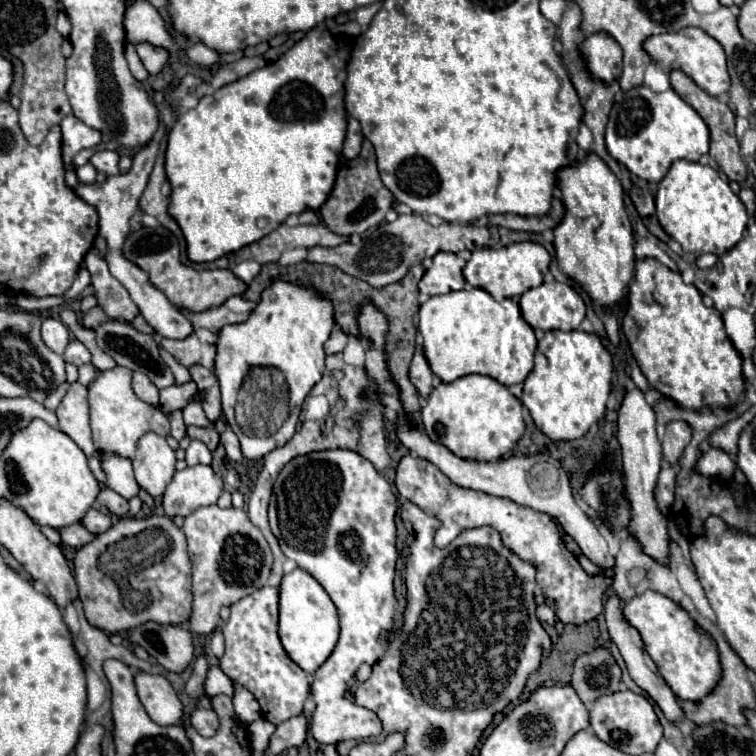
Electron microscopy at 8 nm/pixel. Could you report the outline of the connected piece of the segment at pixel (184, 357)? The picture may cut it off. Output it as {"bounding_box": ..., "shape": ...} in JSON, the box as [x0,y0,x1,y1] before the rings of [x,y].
{"bounding_box":[160,332,216,370],"shape":[[[192,332],[190,336],[182,340],[170,340],[170,338],[160,338],[160,344],[186,368],[192,364],[202,364],[204,368],[212,370],[214,368],[214,356],[216,356],[216,346],[200,342],[198,336]]]}

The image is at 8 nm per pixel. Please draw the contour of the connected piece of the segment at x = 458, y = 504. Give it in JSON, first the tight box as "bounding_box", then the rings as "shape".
{"bounding_box":[396,454,612,624],"shape":[[[408,454],[400,460],[396,470],[396,488],[402,498],[420,506],[426,514],[442,520],[442,530],[436,530],[434,538],[438,548],[446,548],[448,542],[452,542],[466,528],[478,528],[486,524],[492,526],[512,552],[536,566],[536,582],[544,590],[546,598],[554,602],[554,612],[562,624],[584,624],[602,614],[602,598],[612,578],[602,574],[586,574],[576,556],[566,550],[562,534],[548,514],[520,506],[508,498],[496,498],[484,492],[462,488],[454,484],[438,466],[414,454]]]}

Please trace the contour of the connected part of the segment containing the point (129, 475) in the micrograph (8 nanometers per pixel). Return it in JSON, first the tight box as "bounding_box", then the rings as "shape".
{"bounding_box":[100,452,140,500],"shape":[[[100,452],[100,462],[102,462],[102,470],[106,474],[106,486],[108,488],[118,492],[126,500],[130,500],[132,496],[138,494],[140,486],[134,478],[130,458],[118,456],[114,452]]]}

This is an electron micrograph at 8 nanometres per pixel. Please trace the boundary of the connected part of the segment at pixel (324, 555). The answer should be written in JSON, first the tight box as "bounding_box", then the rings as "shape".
{"bounding_box":[270,450,398,744],"shape":[[[324,450],[308,456],[298,456],[288,462],[274,482],[274,494],[270,502],[270,528],[280,542],[286,558],[294,560],[302,570],[312,574],[328,592],[338,608],[340,616],[340,640],[330,658],[316,670],[312,682],[312,696],[316,710],[310,720],[310,732],[320,744],[338,744],[342,740],[362,740],[378,736],[382,724],[372,710],[360,708],[344,698],[348,680],[362,662],[376,664],[388,648],[388,632],[394,628],[396,596],[394,596],[394,572],[396,572],[396,510],[398,498],[390,484],[376,472],[372,462],[352,450]]]}

